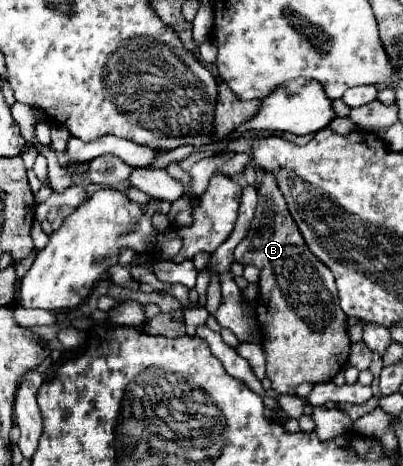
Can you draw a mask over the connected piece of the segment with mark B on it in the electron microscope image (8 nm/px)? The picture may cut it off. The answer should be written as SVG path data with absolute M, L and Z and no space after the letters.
M271 171L263 173L263 181L257 193L259 193L259 203L255 209L255 219L251 223L247 237L235 249L235 261L251 263L261 269L259 301L257 301L261 345L267 359L267 377L271 381L271 387L277 395L283 395L305 381L311 385L331 381L347 365L351 341L345 323L347 315L341 313L339 307L333 273L325 265L321 265L321 261L317 261L317 257L313 257L313 253L305 245L303 235L299 233Z

